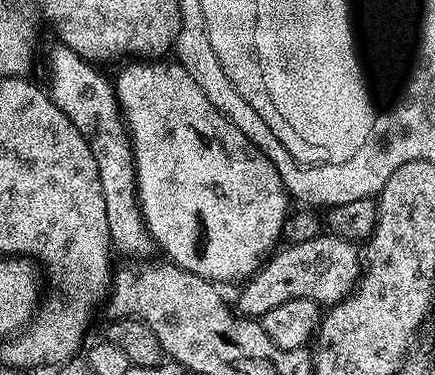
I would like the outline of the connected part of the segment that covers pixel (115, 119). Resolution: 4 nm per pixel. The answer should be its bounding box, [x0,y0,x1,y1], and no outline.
[47,45,151,251]

